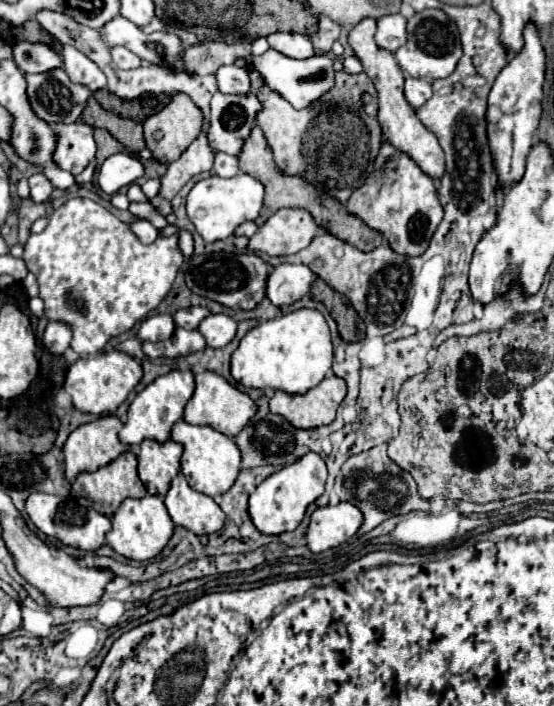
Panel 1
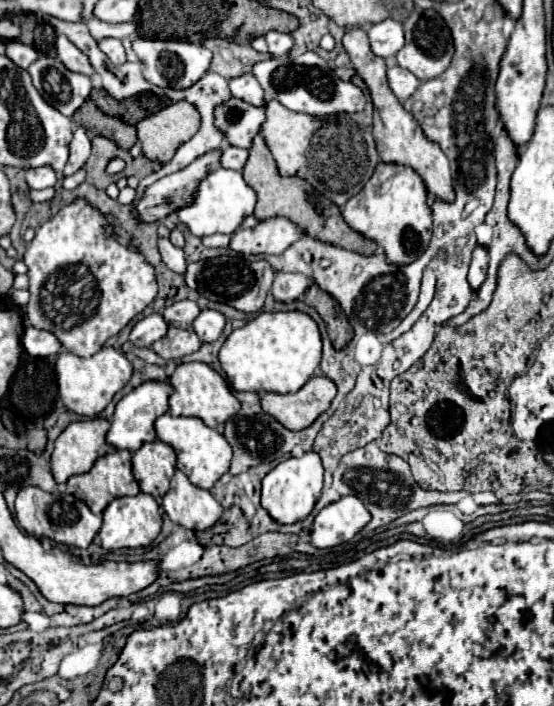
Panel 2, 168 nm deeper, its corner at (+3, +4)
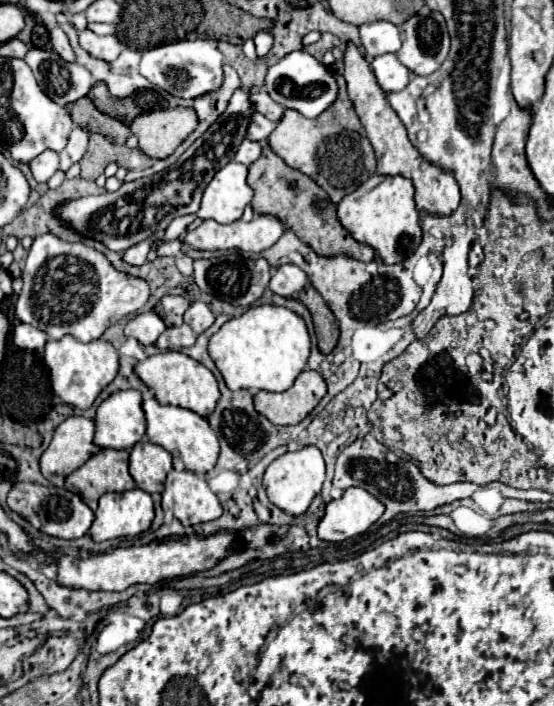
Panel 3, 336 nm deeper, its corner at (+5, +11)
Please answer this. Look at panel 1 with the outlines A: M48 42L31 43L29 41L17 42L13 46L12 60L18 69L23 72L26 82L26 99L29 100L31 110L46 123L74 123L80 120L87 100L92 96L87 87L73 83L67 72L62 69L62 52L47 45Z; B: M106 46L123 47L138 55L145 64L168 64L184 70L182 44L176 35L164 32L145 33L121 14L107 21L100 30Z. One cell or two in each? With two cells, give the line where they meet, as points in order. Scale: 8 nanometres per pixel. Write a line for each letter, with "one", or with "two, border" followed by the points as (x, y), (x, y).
A: two, border (61, 68), (46, 72), (24, 74)
B: one

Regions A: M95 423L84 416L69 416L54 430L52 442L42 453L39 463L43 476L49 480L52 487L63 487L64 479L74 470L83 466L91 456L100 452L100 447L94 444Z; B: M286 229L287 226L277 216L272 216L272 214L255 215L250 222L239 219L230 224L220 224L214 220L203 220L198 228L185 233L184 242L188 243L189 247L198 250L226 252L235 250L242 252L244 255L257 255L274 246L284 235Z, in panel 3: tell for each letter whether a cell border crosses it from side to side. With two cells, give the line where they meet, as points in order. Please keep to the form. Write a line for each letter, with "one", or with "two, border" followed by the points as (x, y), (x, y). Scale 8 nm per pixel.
A: one
B: one

